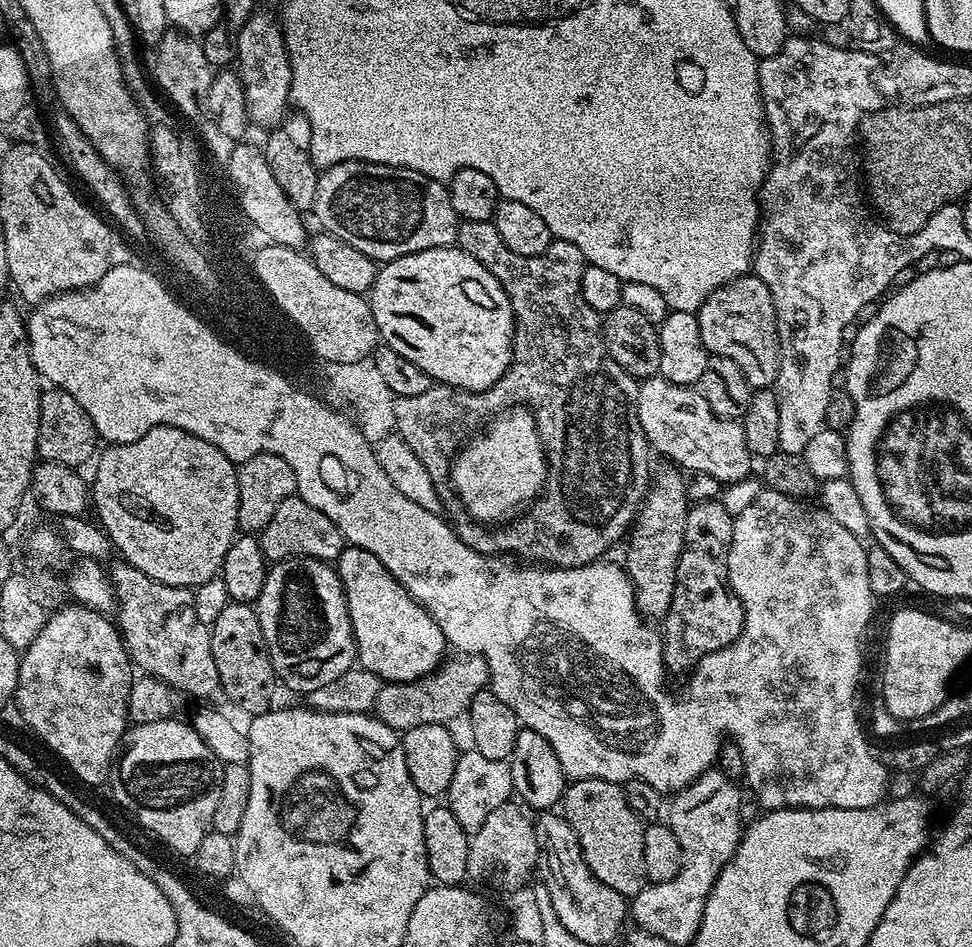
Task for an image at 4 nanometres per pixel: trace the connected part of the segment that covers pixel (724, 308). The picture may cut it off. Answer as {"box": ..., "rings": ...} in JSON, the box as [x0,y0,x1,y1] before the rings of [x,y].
{"box":[696,274,780,390],"rings":[[[755,274],[731,280],[714,290],[706,302],[702,302],[696,317],[702,342],[711,355],[730,358],[742,370],[752,390],[775,385],[780,361],[780,339],[774,298],[770,290],[766,290],[766,282],[759,280]]]}

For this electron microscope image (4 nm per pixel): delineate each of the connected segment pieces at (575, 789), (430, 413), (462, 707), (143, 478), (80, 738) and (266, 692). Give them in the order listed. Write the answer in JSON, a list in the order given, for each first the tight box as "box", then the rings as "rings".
[{"box":[562,778,649,898],"rings":[[[602,778],[571,781],[564,789],[562,815],[574,826],[582,858],[586,858],[586,866],[594,870],[596,878],[625,898],[636,896],[644,889],[649,883],[642,851],[646,824],[638,813],[630,810],[621,785]]]},{"box":[395,220,650,568],"rings":[[[460,220],[456,226],[456,244],[466,254],[470,254],[470,258],[482,262],[482,266],[486,266],[486,270],[490,270],[490,274],[498,278],[502,290],[506,290],[506,298],[510,298],[514,321],[512,367],[502,379],[494,382],[492,388],[487,388],[484,392],[473,394],[461,388],[451,388],[449,384],[433,383],[432,388],[422,394],[398,396],[395,401],[397,419],[395,431],[418,456],[422,465],[426,466],[427,473],[436,485],[444,486],[450,480],[453,456],[460,451],[466,438],[471,437],[489,418],[495,418],[513,406],[527,406],[535,420],[538,418],[538,410],[588,410],[586,418],[582,420],[584,432],[576,434],[578,470],[580,472],[586,470],[586,462],[588,462],[588,474],[580,476],[586,480],[586,490],[580,496],[584,496],[584,516],[594,516],[594,512],[600,512],[602,518],[598,518],[596,524],[590,522],[570,524],[570,528],[566,528],[568,532],[562,532],[566,534],[566,538],[560,538],[560,542],[564,540],[568,544],[554,546],[552,554],[566,556],[566,558],[556,558],[557,568],[577,568],[583,564],[597,563],[603,557],[600,555],[607,553],[611,544],[618,543],[620,535],[624,531],[625,535],[633,527],[650,483],[650,471],[648,472],[650,445],[638,422],[636,409],[636,399],[640,393],[638,381],[630,374],[626,374],[626,370],[622,370],[622,366],[618,366],[614,358],[610,358],[604,345],[601,313],[586,306],[586,298],[582,298],[580,283],[586,267],[582,250],[578,250],[578,246],[565,240],[553,239],[550,247],[537,256],[514,254],[514,250],[510,250],[510,246],[502,242],[496,225],[491,220]]]},{"box":[374,655,489,734],"rings":[[[465,655],[456,659],[460,660],[445,659],[431,676],[423,676],[421,680],[381,683],[374,707],[375,716],[401,734],[414,730],[414,726],[448,726],[451,725],[451,720],[456,720],[459,716],[461,719],[472,705],[472,699],[489,687],[488,667],[481,656]]]},{"box":[90,424,240,589],"rings":[[[160,424],[134,442],[114,444],[105,447],[105,449],[105,452],[103,449],[99,453],[98,459],[95,461],[95,464],[97,463],[96,477],[91,477],[90,480],[90,500],[94,505],[94,512],[96,508],[97,517],[95,516],[95,519],[100,527],[108,533],[109,538],[112,539],[115,551],[117,553],[121,552],[124,555],[121,557],[138,570],[142,570],[142,574],[150,574],[150,578],[154,578],[166,586],[195,589],[197,585],[219,577],[224,567],[226,550],[230,550],[230,546],[235,542],[240,532],[240,523],[238,522],[238,490],[240,487],[236,477],[237,465],[233,464],[230,458],[226,458],[226,454],[222,454],[222,450],[218,450],[218,446],[210,446],[210,442],[206,442],[186,430],[175,428],[169,424]]]},{"box":[14,602,134,784],"rings":[[[68,602],[65,608],[60,608],[55,613],[49,615],[48,620],[42,626],[42,630],[38,634],[38,638],[34,638],[34,642],[30,642],[30,646],[23,649],[20,658],[20,669],[18,670],[18,686],[14,697],[15,707],[18,709],[19,719],[25,720],[32,727],[32,732],[81,780],[84,784],[104,784],[109,783],[114,761],[118,756],[118,749],[121,747],[122,741],[125,739],[126,733],[130,728],[128,718],[128,695],[132,689],[132,681],[134,679],[134,665],[128,655],[128,650],[124,646],[123,635],[115,623],[112,624],[107,615],[103,612],[95,612],[89,608],[85,608],[82,604]]]},{"box":[210,602,297,717],"rings":[[[229,602],[210,626],[210,650],[214,650],[214,666],[218,666],[220,692],[228,695],[249,717],[286,710],[297,703],[297,693],[278,678],[252,604]]]}]

